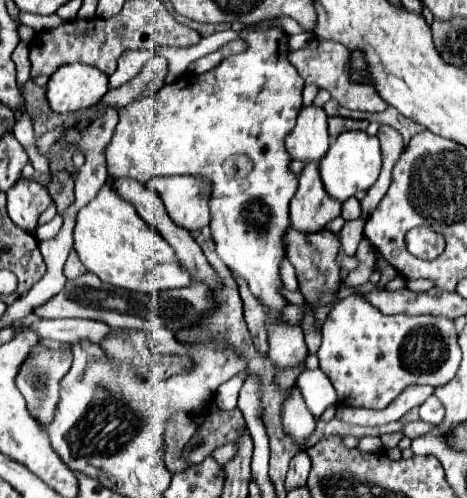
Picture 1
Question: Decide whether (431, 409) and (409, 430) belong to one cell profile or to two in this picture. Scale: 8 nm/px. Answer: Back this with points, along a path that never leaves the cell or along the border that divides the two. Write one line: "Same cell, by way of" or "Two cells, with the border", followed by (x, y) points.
Two cells, with the border (419, 417), (423, 421), (426, 421), (427, 423), (436, 426)

